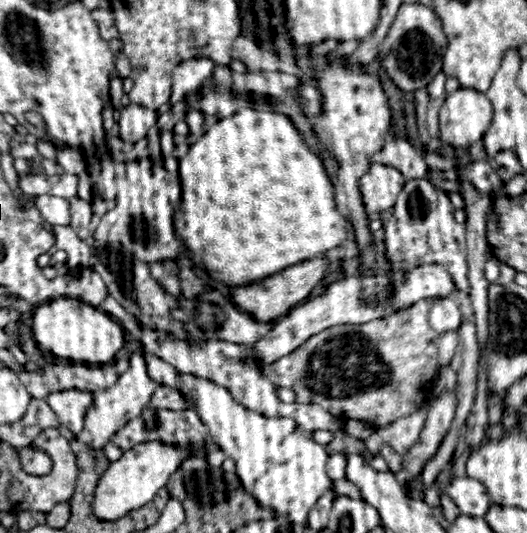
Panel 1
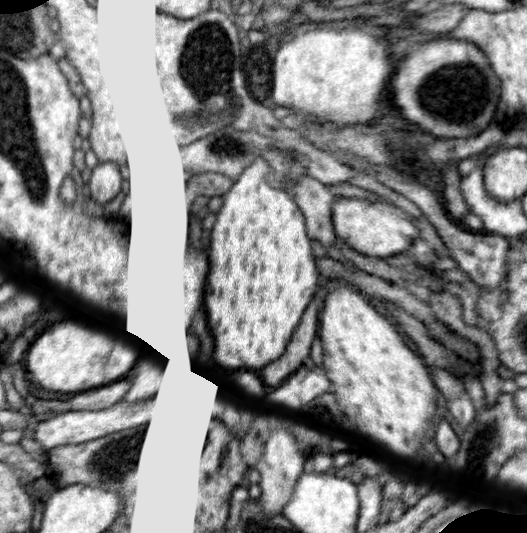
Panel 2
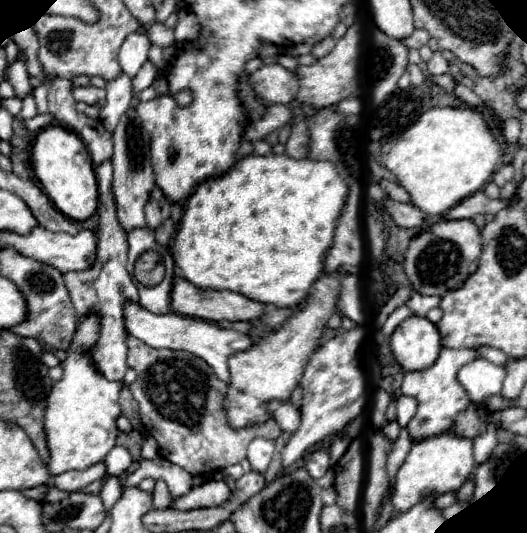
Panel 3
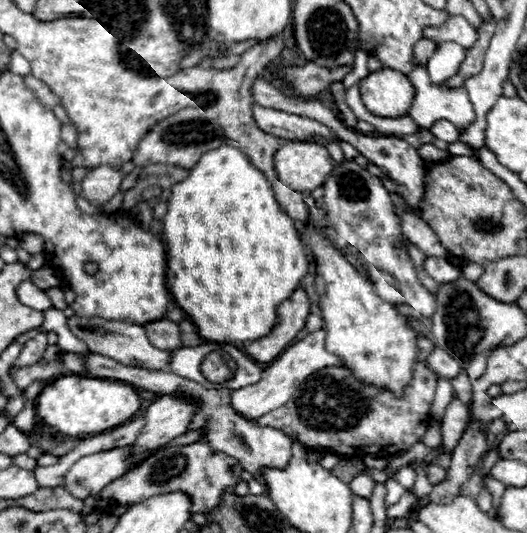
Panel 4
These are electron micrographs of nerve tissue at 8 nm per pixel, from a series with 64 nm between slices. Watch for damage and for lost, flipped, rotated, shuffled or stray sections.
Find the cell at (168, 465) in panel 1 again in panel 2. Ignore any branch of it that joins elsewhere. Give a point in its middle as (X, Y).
(72, 517)

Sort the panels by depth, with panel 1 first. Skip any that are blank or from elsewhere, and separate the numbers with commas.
1, 3, 4, 2

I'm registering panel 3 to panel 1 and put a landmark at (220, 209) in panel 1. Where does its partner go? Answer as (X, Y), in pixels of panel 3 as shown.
(230, 218)

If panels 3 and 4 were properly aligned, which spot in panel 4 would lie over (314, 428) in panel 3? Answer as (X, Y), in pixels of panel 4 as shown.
(402, 262)

